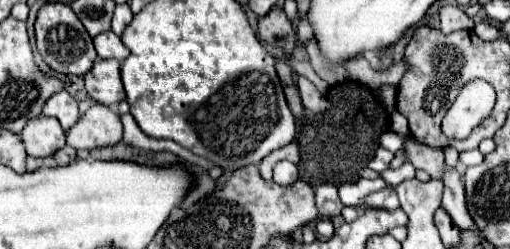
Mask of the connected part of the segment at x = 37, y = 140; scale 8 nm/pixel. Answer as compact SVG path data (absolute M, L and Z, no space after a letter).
M39 115L37 119L29 121L21 133L27 155L31 157L51 157L61 147L65 147L65 131L61 129L59 121L53 117Z

